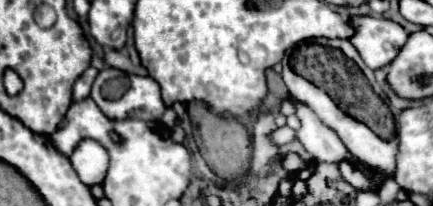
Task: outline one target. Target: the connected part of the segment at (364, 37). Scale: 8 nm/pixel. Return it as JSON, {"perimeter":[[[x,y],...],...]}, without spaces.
{"perimeter":[[[354,16],[350,22],[356,26],[356,34],[350,38],[350,42],[356,46],[366,66],[372,70],[390,64],[408,40],[404,28],[386,18]]]}

